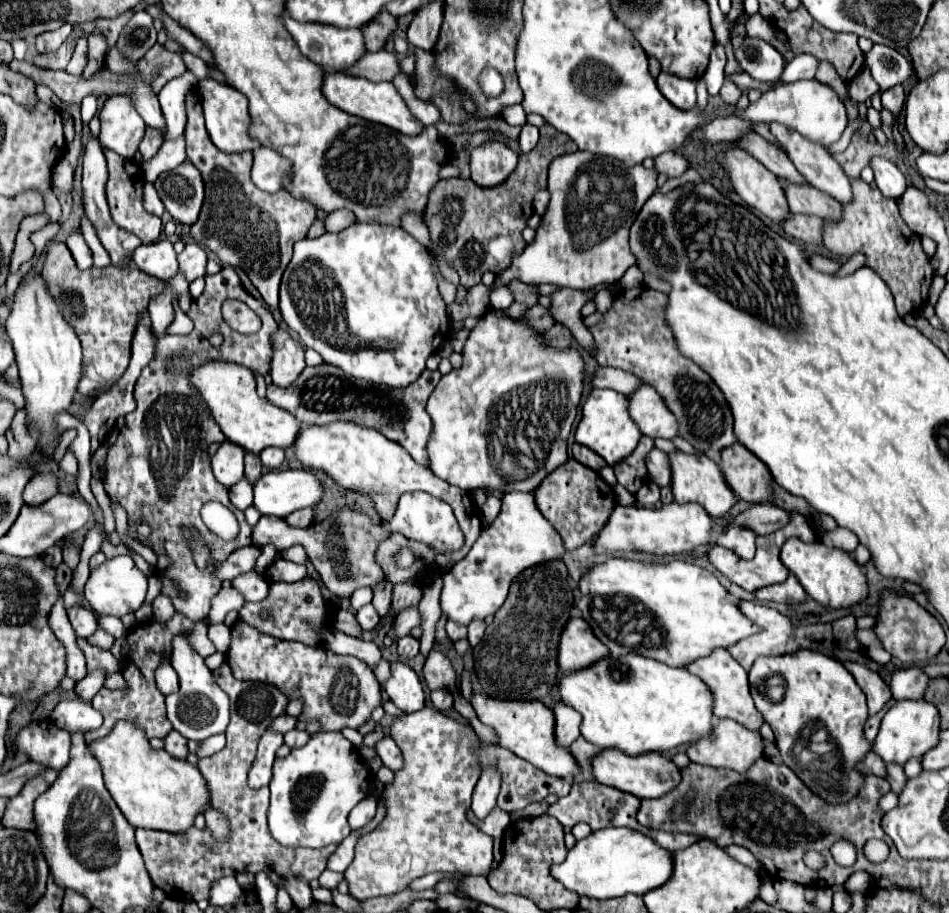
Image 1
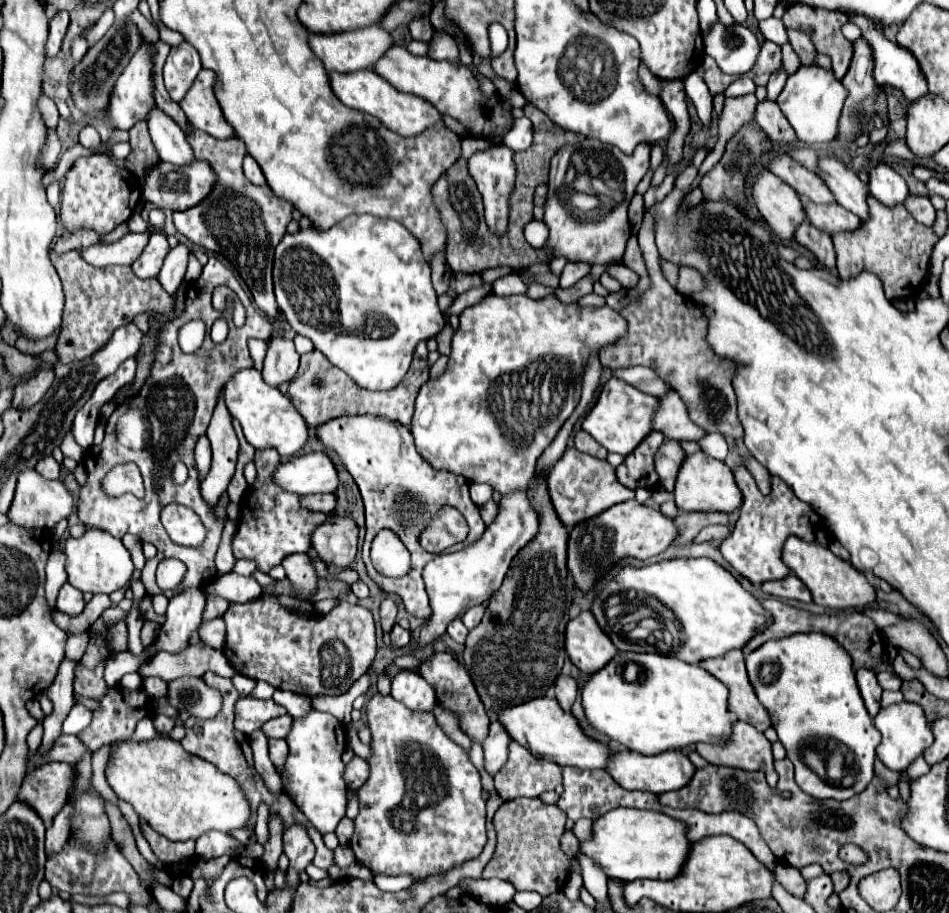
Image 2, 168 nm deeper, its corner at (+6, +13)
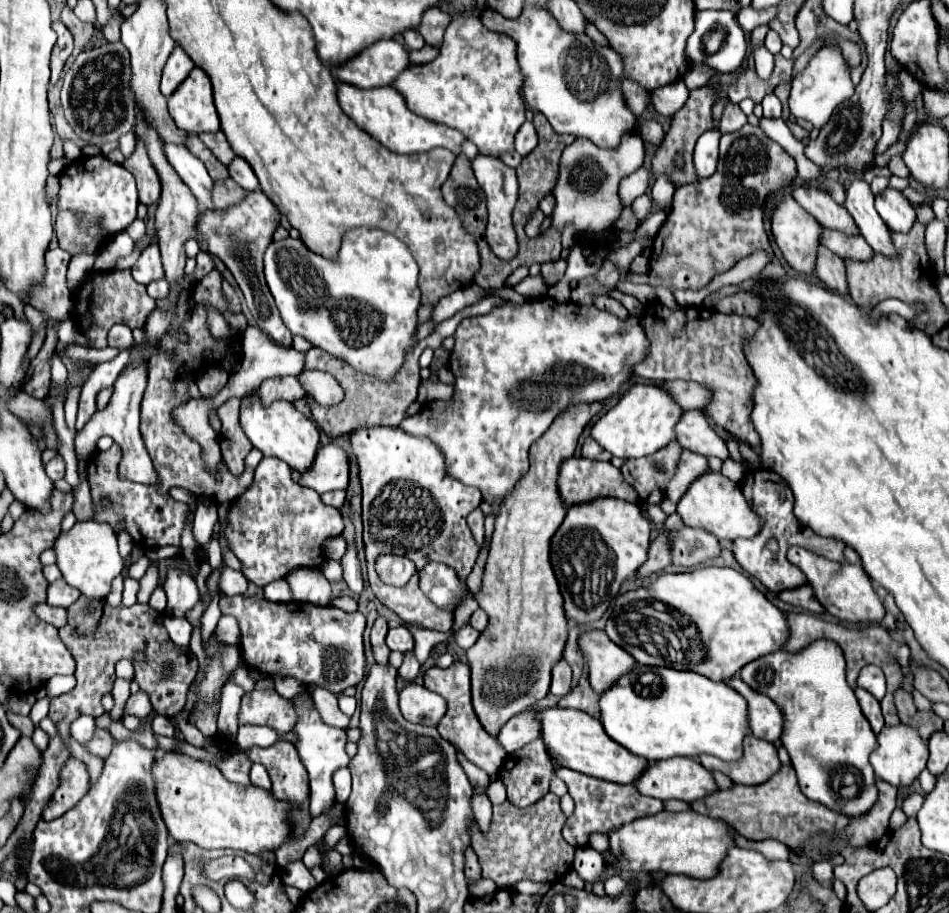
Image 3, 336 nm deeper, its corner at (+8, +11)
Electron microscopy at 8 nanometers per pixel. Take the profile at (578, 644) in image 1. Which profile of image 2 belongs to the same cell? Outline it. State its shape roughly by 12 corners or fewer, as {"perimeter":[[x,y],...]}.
{"perimeter":[[590,611],[570,619],[570,661],[584,675],[616,655]]}

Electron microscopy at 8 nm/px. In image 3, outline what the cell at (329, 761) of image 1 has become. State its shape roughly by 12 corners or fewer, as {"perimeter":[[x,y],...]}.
{"perimeter":[[310,693],[296,701],[296,749],[310,777],[310,815],[334,805],[346,731],[322,723]]}

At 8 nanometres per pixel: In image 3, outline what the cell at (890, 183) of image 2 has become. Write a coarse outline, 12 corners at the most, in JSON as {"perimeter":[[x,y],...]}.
{"perimeter":[[890,187],[876,197],[876,211],[890,231],[908,233],[914,207]]}

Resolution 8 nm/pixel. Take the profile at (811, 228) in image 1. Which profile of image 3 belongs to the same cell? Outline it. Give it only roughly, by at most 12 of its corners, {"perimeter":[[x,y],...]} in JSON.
{"perimeter":[[824,245],[816,275],[830,291],[848,295],[846,265]]}

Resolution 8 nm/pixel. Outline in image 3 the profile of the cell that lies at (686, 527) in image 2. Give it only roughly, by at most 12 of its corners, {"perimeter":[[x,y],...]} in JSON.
{"perimeter":[[662,533],[652,541],[638,579],[664,571],[670,565],[670,547]]}

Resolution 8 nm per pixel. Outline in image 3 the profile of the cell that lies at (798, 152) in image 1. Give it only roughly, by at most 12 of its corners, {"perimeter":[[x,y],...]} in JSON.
{"perimeter":[[870,183],[846,189],[844,207],[870,247],[898,257],[892,233],[874,209]]}

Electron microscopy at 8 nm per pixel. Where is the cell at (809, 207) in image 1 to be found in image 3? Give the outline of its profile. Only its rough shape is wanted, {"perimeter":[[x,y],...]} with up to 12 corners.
{"perimeter":[[824,229],[822,245],[848,261],[870,261],[862,235]]}

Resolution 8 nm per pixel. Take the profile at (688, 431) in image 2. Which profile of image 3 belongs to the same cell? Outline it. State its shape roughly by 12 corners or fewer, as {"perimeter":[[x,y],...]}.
{"perimeter":[[684,411],[676,437],[684,449],[720,459],[726,441],[702,411]]}

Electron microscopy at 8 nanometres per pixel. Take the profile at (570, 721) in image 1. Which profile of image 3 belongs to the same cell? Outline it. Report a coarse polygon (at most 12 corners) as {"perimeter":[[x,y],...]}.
{"perimeter":[[562,657],[552,669],[550,693],[570,693],[572,669]]}

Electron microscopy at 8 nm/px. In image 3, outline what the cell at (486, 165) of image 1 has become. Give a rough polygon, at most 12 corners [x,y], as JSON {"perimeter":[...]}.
{"perimeter":[[478,155],[474,175],[488,197],[490,249],[502,261],[518,253],[512,209],[516,171]]}

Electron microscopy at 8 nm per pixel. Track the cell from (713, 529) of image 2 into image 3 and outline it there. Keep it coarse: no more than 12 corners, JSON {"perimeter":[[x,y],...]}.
{"perimeter":[[702,529],[670,531],[674,569],[696,567],[722,551]]}

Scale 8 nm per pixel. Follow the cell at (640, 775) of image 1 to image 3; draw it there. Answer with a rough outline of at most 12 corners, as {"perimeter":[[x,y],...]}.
{"perimeter":[[688,757],[650,763],[642,795],[686,803],[718,791],[712,773]]}

